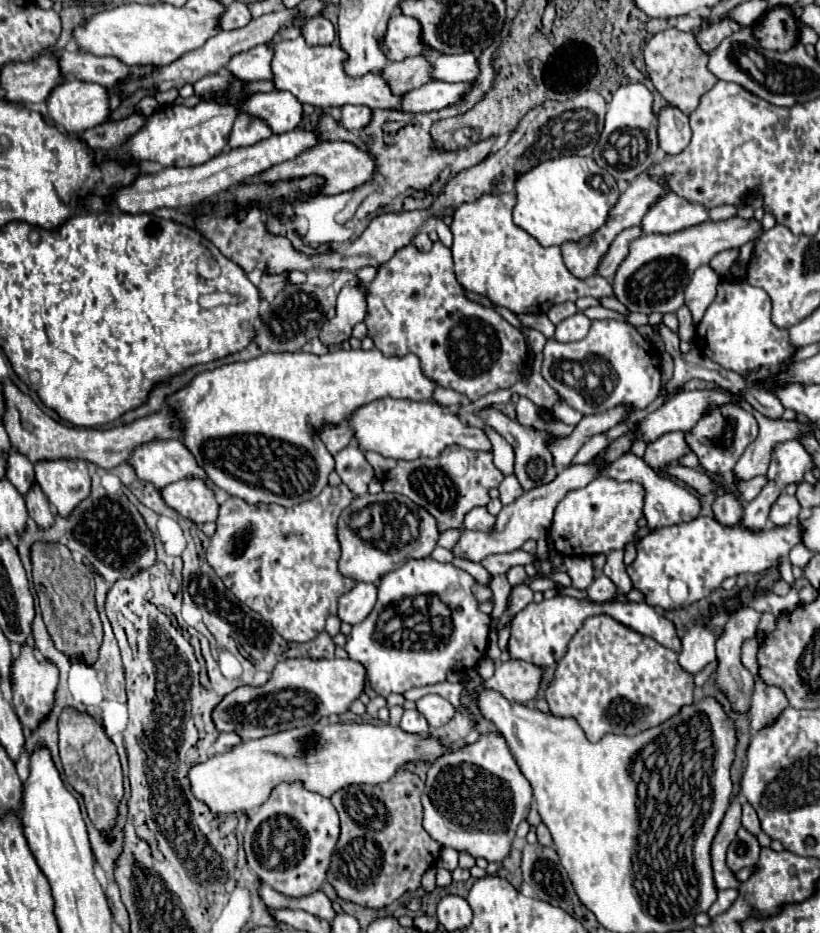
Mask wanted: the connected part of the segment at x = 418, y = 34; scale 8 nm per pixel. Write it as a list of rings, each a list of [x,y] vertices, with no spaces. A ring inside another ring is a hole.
[[[394,14],[388,22],[388,36],[384,40],[384,54],[388,60],[404,60],[408,56],[428,54],[432,48],[422,40],[422,26],[416,18]]]

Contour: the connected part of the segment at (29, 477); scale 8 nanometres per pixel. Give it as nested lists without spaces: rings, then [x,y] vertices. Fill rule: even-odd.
[[[10,452],[6,478],[14,484],[14,488],[16,488],[22,496],[26,496],[26,494],[30,492],[30,488],[34,486],[34,482],[36,482],[36,476],[34,476],[34,464],[30,464],[28,458],[24,458],[22,454]]]

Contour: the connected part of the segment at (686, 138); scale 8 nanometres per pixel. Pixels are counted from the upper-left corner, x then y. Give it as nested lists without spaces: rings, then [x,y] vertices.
[[[666,106],[658,112],[658,144],[666,154],[680,154],[692,138],[688,116],[676,106]]]

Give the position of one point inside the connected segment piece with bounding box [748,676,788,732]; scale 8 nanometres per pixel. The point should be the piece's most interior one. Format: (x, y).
(768, 702)

